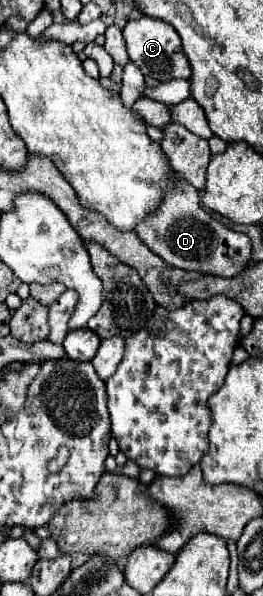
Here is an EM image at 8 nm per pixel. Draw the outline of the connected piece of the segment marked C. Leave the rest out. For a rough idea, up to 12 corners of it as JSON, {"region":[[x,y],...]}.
{"region":[[150,16],[128,22],[130,60],[158,82],[190,80],[178,32]]}

